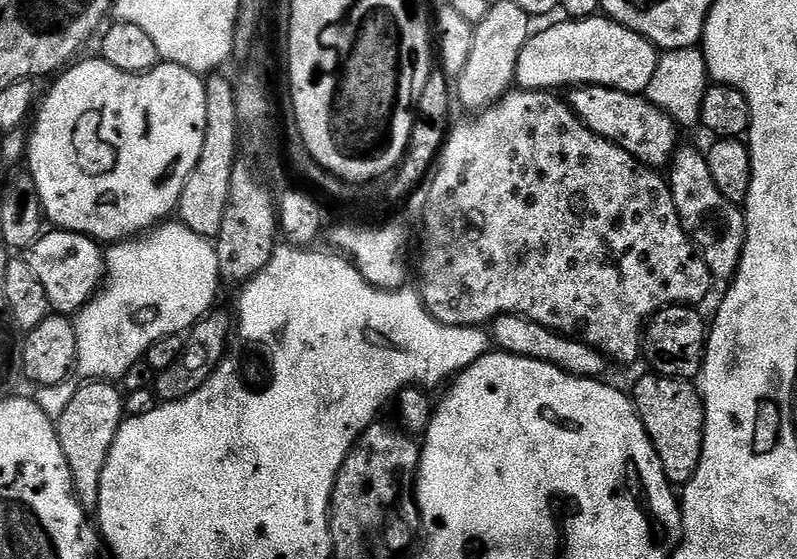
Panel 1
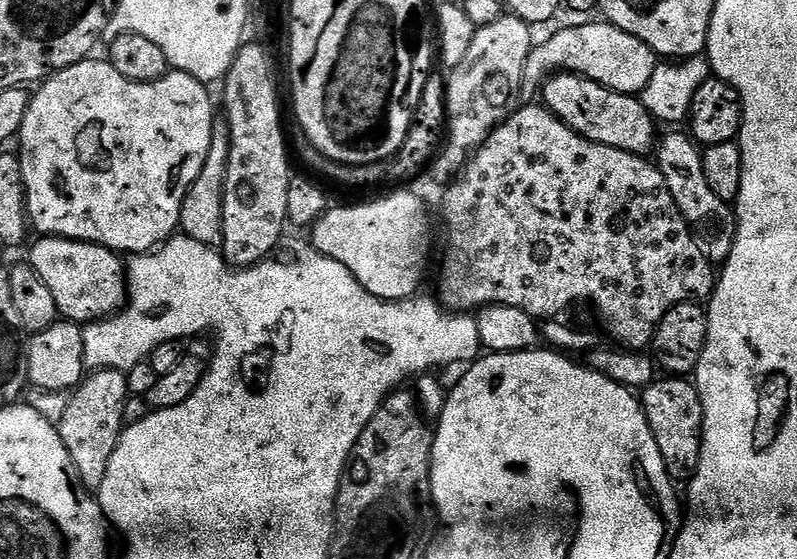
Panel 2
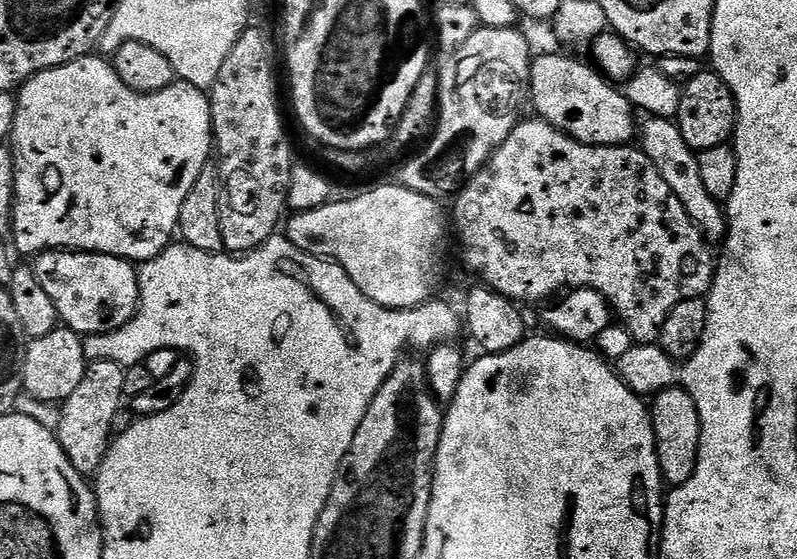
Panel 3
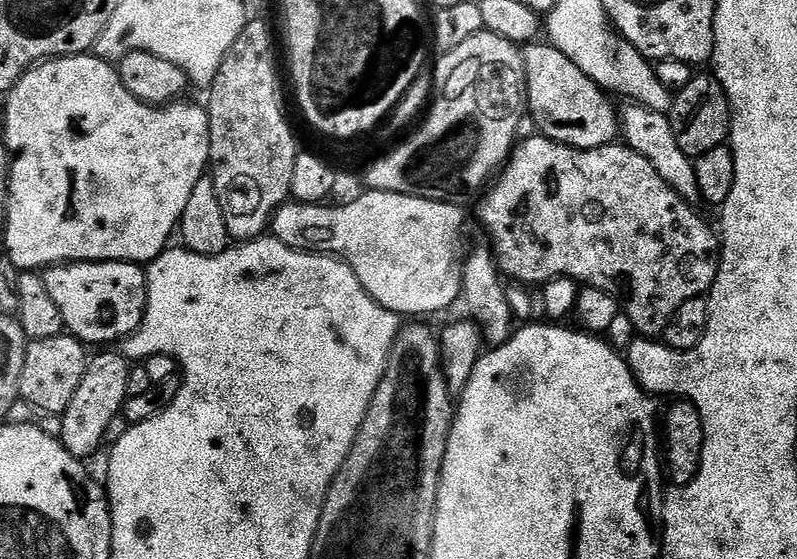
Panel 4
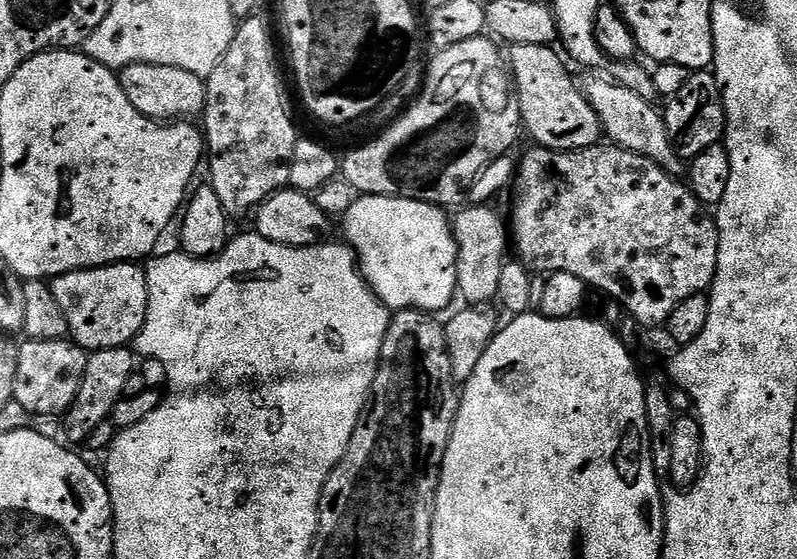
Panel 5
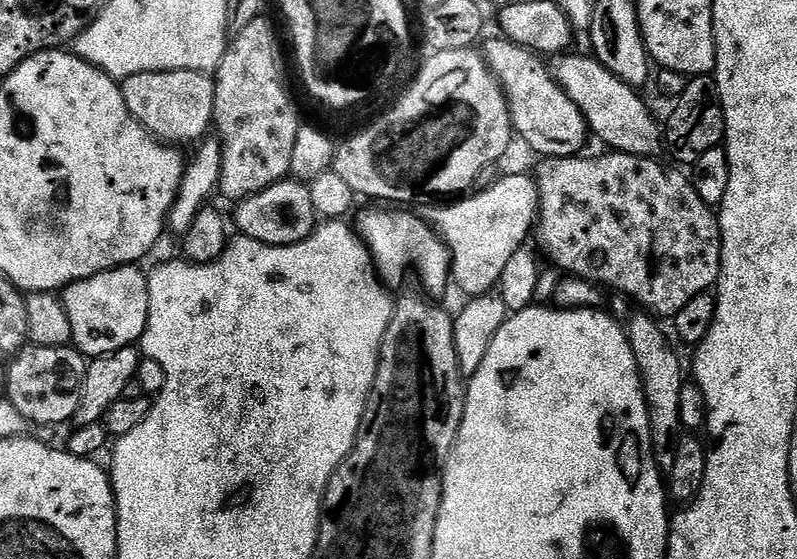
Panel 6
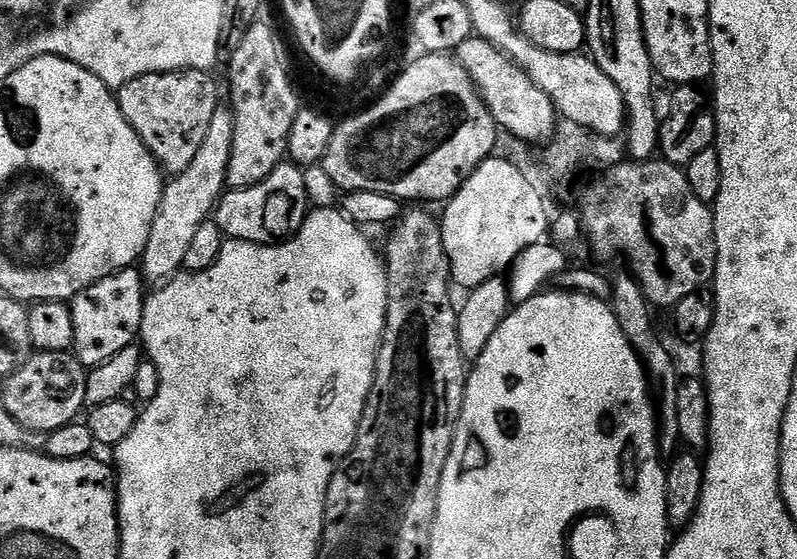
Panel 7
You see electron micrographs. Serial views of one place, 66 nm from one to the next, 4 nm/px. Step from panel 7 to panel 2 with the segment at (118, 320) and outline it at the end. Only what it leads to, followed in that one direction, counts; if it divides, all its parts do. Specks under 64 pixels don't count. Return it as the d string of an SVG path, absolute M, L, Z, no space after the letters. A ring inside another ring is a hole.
M40 236L37 241L26 260L38 278L46 282L54 298L54 306L58 306L63 319L81 326L93 324L95 320L116 315L128 303L128 277L121 253L111 252L106 246L92 244L88 240L61 236Z

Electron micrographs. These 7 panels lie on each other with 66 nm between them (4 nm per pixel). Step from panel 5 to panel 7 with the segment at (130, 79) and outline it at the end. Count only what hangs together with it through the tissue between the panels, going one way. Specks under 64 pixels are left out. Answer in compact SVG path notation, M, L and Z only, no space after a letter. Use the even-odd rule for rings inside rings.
M151 72L134 78L118 89L120 109L130 126L151 150L165 173L186 170L206 139L206 130L218 106L216 84L208 72Z

